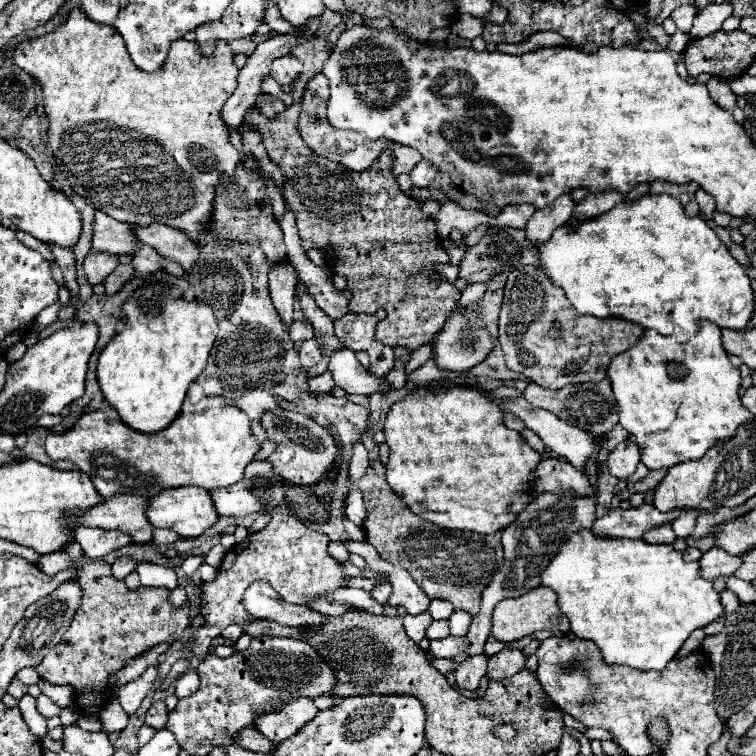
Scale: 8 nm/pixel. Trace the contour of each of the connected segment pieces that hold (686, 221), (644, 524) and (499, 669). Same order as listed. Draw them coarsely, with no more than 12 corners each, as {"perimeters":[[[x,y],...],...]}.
{"perimeters":[[[674,197],[538,247],[578,313],[744,329],[744,267]],[[610,509],[592,525],[596,537],[640,539],[682,511]],[[522,649],[488,659],[488,679],[506,679],[526,667]]]}

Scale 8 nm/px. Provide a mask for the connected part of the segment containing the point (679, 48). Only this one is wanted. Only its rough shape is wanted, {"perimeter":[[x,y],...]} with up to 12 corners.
{"perimeter":[[680,30],[671,36],[668,49],[682,53],[690,38]]}

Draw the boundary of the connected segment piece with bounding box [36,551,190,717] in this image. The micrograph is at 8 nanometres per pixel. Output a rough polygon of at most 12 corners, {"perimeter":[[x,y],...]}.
{"perimeter":[[70,565],[82,603],[36,671],[98,717],[112,673],[190,625],[164,587],[130,591],[110,565]]}

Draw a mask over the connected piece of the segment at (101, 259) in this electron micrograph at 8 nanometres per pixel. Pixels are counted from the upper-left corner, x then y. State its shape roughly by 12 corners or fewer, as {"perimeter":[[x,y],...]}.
{"perimeter":[[90,251],[84,271],[90,285],[102,283],[120,255]]}

